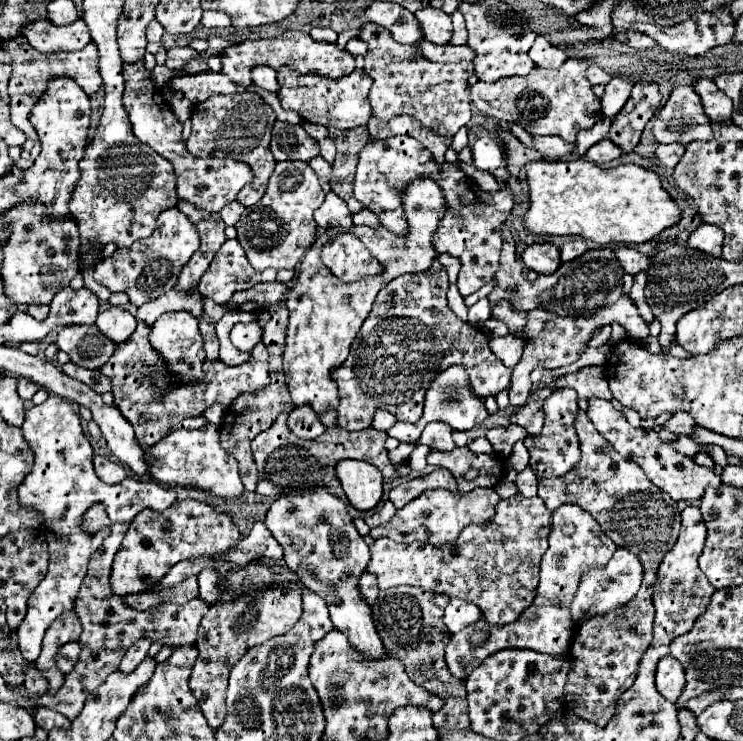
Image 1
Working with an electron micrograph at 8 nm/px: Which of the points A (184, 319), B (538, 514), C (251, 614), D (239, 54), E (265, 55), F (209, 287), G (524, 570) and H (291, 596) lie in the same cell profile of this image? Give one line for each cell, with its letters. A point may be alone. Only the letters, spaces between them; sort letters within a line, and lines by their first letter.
A
B G
C H
D E
F

